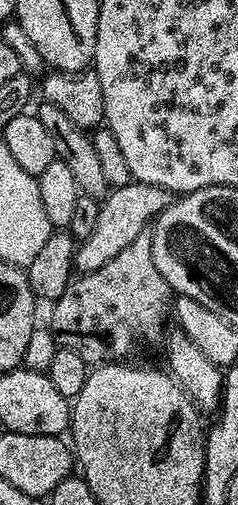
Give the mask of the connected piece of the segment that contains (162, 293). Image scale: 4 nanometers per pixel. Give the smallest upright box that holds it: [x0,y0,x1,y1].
[48,229,172,364]

